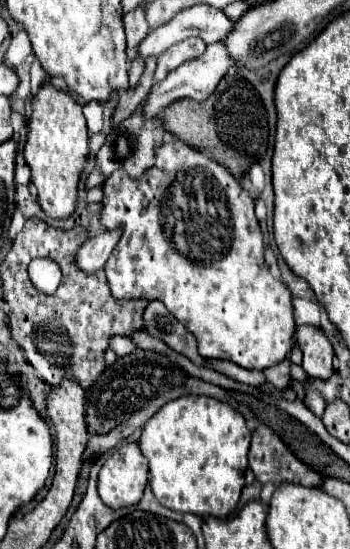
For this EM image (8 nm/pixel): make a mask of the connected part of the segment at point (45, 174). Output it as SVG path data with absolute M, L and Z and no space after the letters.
M45 83L39 89L39 93L31 101L31 109L33 109L33 113L29 117L29 135L27 135L27 143L25 143L25 161L31 169L31 183L39 191L37 201L39 201L41 209L45 211L45 215L49 215L53 219L67 219L75 211L79 177L81 177L81 173L85 169L85 161L89 157L89 133L87 133L85 117L83 117L81 105L75 101L75 97L65 91L55 89L51 83Z

